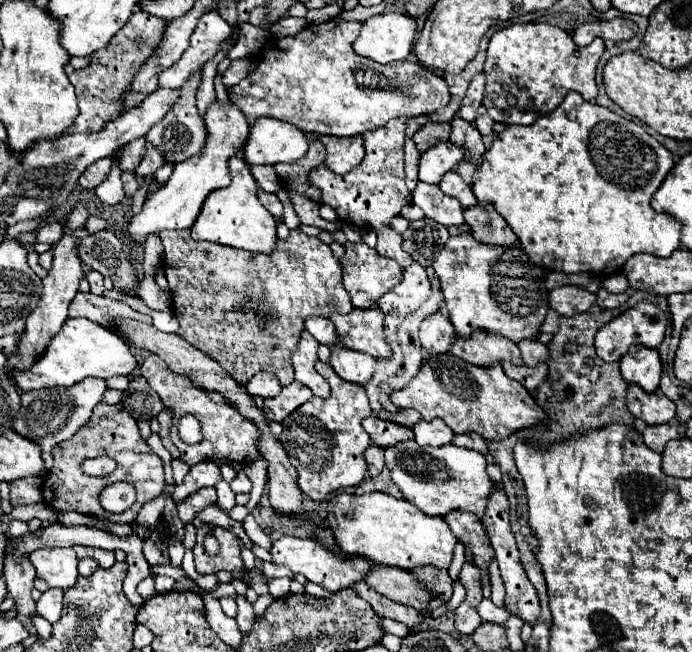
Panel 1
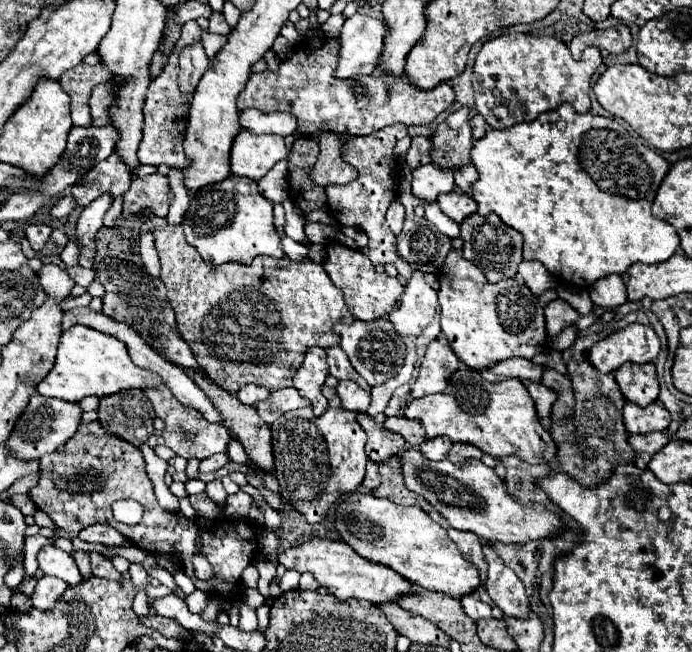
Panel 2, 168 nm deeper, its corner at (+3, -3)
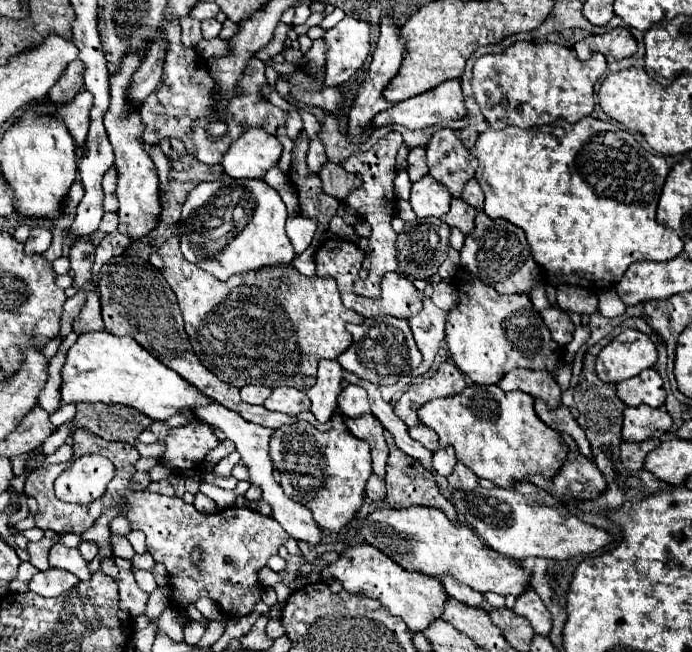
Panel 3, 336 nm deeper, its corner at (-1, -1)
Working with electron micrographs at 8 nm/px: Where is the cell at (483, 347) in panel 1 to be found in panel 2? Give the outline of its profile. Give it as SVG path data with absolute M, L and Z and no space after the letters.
M507 359L503 363L497 363L497 367L483 369L481 375L483 375L483 379L487 379L491 383L499 383L505 379L519 379L519 381L529 379L529 381L539 383L541 375L543 375L543 367L535 365L531 361L525 361L525 359Z

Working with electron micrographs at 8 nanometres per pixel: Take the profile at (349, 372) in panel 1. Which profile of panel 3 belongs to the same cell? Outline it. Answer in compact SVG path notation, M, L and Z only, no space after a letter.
M347 385L339 397L337 397L339 409L343 415L347 417L359 417L363 413L369 411L369 401L367 401L367 393L365 389L357 387L357 385Z

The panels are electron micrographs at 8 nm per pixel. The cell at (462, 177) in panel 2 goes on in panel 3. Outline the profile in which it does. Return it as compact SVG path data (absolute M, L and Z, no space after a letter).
M469 179L465 183L461 199L467 201L469 205L473 205L475 209L483 209L483 191L481 191L481 187L479 187L479 183L475 179Z

